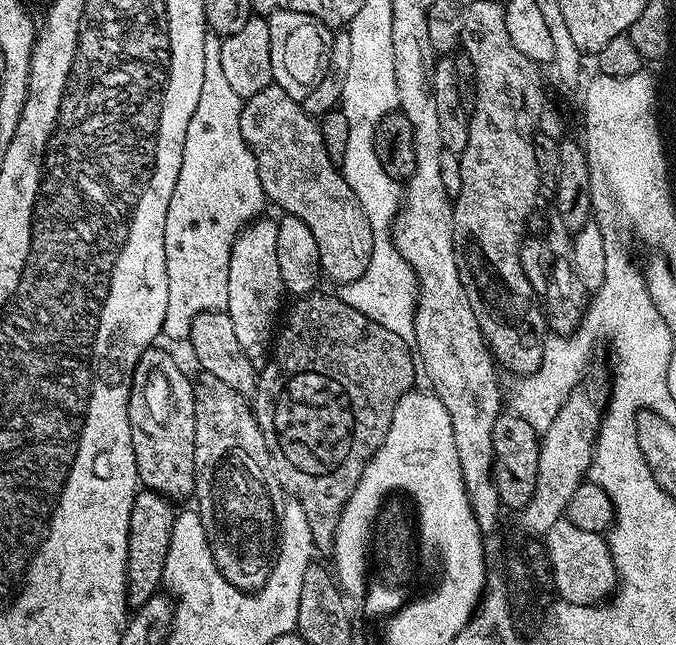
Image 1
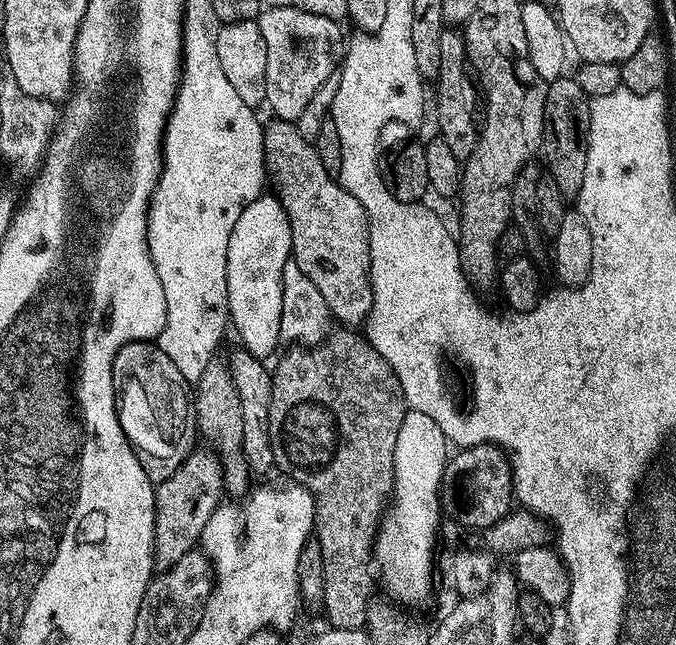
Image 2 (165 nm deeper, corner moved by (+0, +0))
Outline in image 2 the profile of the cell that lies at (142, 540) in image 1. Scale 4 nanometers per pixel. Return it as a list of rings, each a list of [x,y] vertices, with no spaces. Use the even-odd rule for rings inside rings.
[[[193,447],[191,454],[178,465],[174,474],[170,474],[170,478],[166,478],[166,482],[155,485],[156,517],[152,558],[157,569],[174,566],[182,554],[193,551],[199,545],[202,530],[206,530],[206,522],[210,522],[210,514],[214,514],[216,507],[225,499],[223,459],[211,447],[200,447]]]

